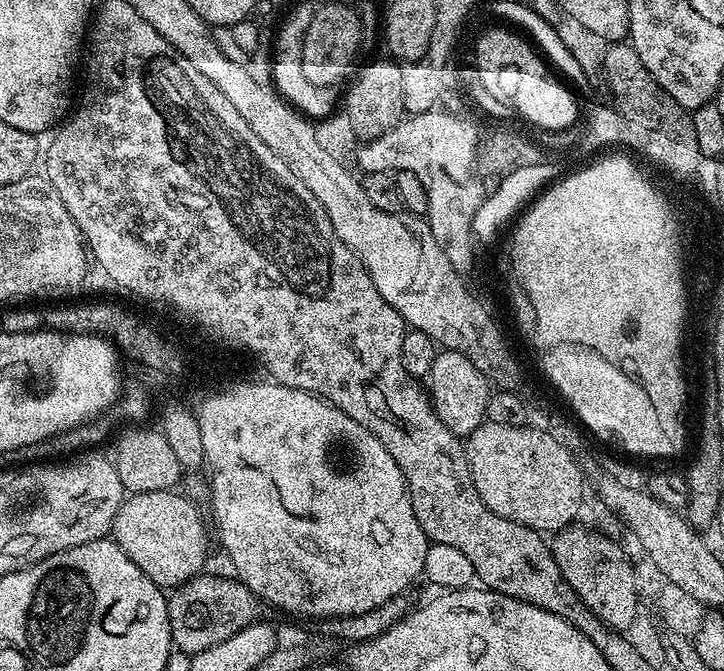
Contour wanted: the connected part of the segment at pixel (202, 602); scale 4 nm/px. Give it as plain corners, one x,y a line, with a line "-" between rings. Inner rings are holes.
201,574
193,580
187,580
179,588
171,589
168,601
168,617
170,618
170,630
172,631
172,642
177,649
180,648
187,654
195,654
206,650
206,622
228,622
220,626
208,628
212,646
218,646
218,642
224,642
230,638
230,634
237,632
248,624
259,621
262,601
256,597
245,584
235,578
227,580
224,576
208,576
-
198,618
200,624
194,624
192,632
192,620

